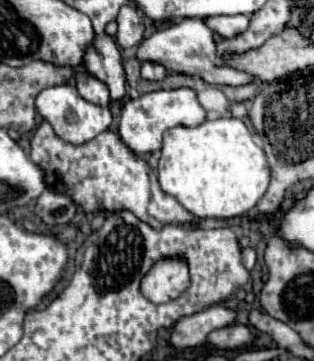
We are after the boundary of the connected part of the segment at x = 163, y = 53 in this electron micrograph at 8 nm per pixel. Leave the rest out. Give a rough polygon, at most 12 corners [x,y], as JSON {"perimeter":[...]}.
{"perimeter":[[203,19],[155,31],[139,61],[201,77],[209,85],[249,85],[251,73],[217,61]]}

